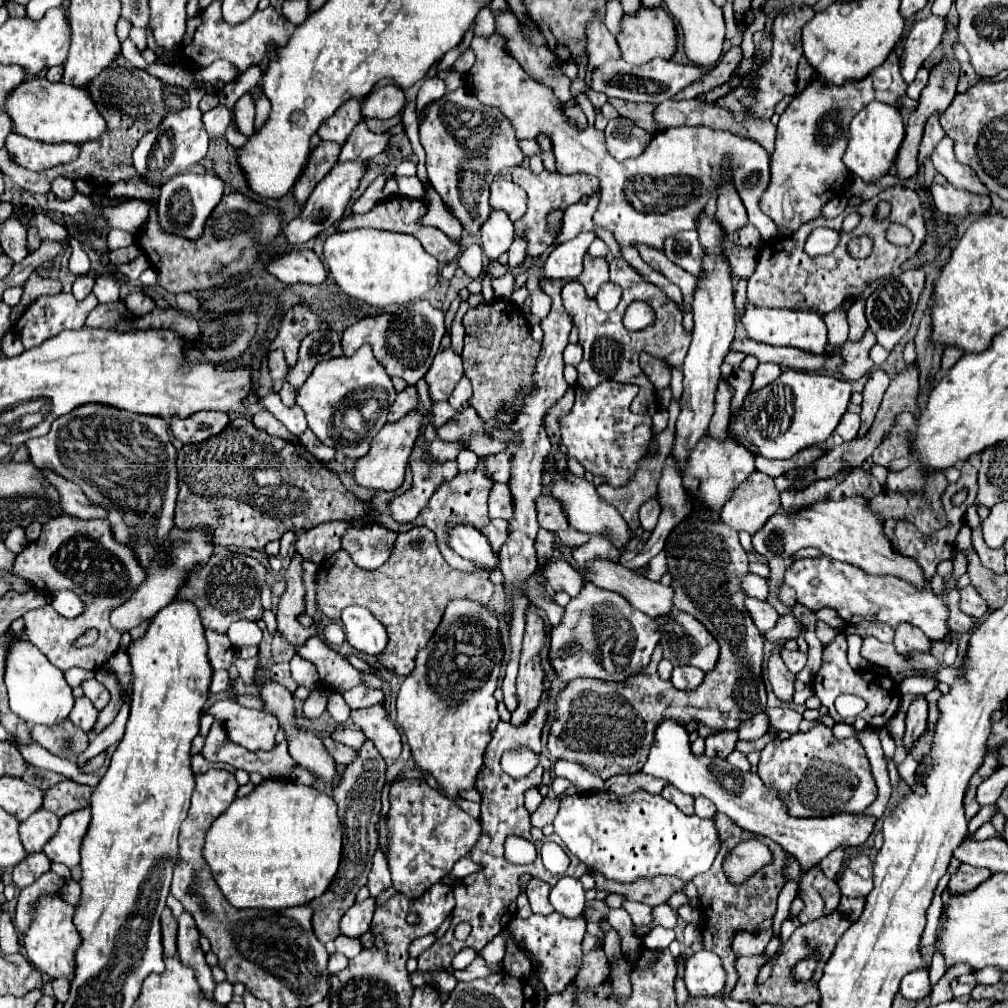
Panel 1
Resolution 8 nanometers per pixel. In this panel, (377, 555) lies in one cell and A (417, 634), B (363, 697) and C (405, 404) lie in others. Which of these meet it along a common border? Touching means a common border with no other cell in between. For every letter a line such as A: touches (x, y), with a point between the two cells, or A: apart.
A: touches (370, 569)
B: apart
C: apart

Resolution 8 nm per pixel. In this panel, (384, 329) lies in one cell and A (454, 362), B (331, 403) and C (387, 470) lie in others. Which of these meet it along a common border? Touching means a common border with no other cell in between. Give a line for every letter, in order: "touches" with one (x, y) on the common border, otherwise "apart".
A: touches (431, 361)
B: touches (374, 356)
C: apart

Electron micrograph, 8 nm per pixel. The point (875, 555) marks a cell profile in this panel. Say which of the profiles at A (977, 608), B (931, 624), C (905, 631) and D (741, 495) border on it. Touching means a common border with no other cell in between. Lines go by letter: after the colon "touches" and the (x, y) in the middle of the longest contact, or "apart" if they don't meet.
A: apart
B: touches (874, 575)
C: apart
D: touches (765, 522)

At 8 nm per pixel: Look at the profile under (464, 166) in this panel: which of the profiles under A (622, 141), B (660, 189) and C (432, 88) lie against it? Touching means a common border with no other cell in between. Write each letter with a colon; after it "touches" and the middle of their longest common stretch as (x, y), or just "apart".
A: apart
B: touches (494, 106)
C: touches (431, 102)

